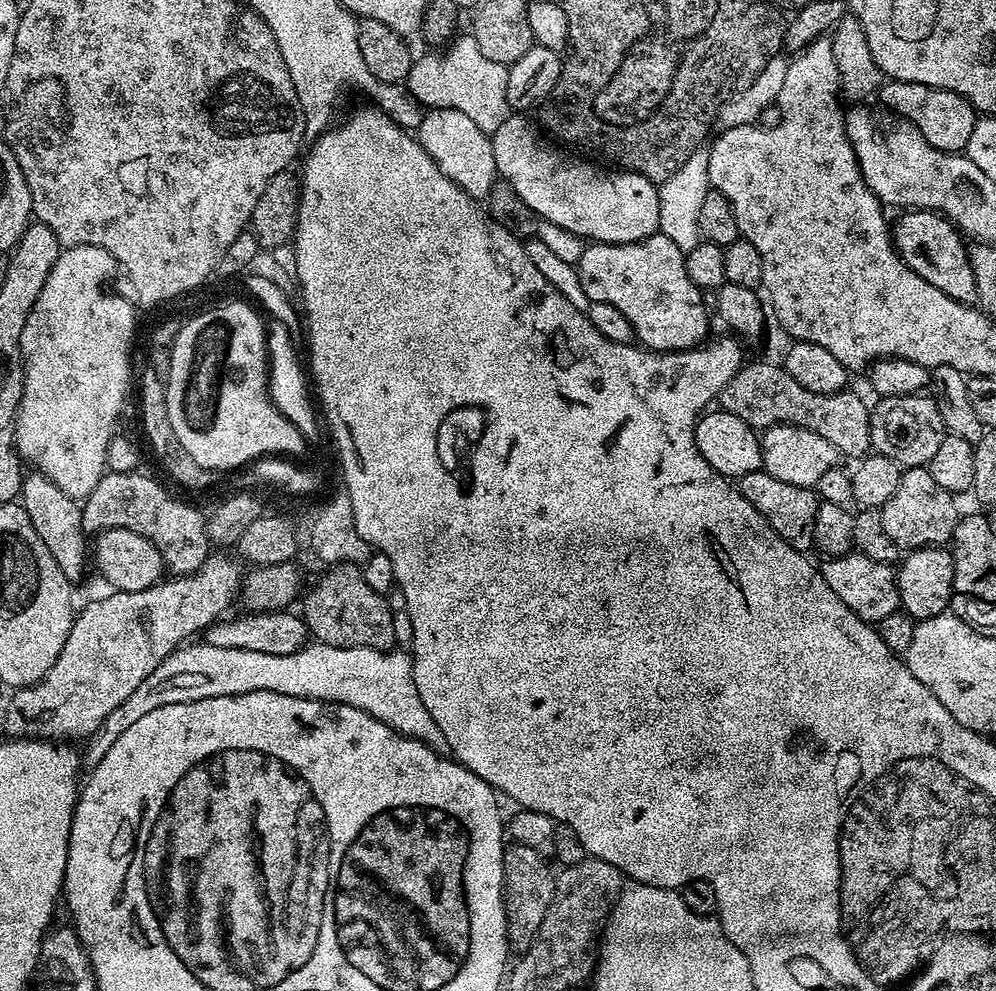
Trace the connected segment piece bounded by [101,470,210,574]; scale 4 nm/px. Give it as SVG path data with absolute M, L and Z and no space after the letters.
M143 471L116 472L116 484L103 476L108 484L104 492L120 492L120 496L148 496L148 528L140 528L142 534L151 542L164 560L165 565L176 574L198 570L204 559L210 554L210 541L206 535L206 516L202 511L175 500L152 476L143 476Z

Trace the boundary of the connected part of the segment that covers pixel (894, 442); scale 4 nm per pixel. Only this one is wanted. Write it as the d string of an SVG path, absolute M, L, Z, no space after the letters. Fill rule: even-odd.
M912 393L909 396L885 396L879 403L880 409L871 413L871 447L904 468L914 468L932 460L946 435L935 399L926 394Z

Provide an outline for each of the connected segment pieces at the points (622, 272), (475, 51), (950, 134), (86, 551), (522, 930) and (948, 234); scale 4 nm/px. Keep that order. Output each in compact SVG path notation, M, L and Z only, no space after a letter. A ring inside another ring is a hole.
M657 234L625 244L592 242L575 266L589 301L618 306L630 318L643 347L654 352L683 352L709 335L710 312L702 305L701 289L686 274L684 252L670 238Z
M470 34L459 35L448 50L440 58L424 56L413 63L406 81L409 95L428 108L461 110L462 114L469 115L478 128L490 136L510 114L507 65L486 58L479 50L477 40Z
M889 79L881 83L878 89L878 97L892 112L897 112L901 121L908 121L917 128L934 146L943 152L963 153L970 142L970 136L975 130L978 113L972 107L972 103L959 96L957 92L951 92L945 88L935 88L925 84L911 84L905 80Z
M32 470L29 476L27 473L23 477L22 503L34 530L38 530L38 538L42 538L54 562L58 562L58 570L62 570L70 582L82 579L84 567L90 564L90 548L84 545L86 531L83 528L81 505L40 470Z
M515 842L509 843L504 850L504 917L508 923L508 943L513 949L525 950L534 942L538 930L542 926L542 918L546 918L546 910L550 910L550 898L556 885L554 868L536 848Z
M908 210L900 221L895 221L891 229L893 241L900 257L926 282L938 286L950 298L960 300L964 304L975 305L976 282L972 269L972 257L969 245L960 241L962 232L947 216L927 210Z

